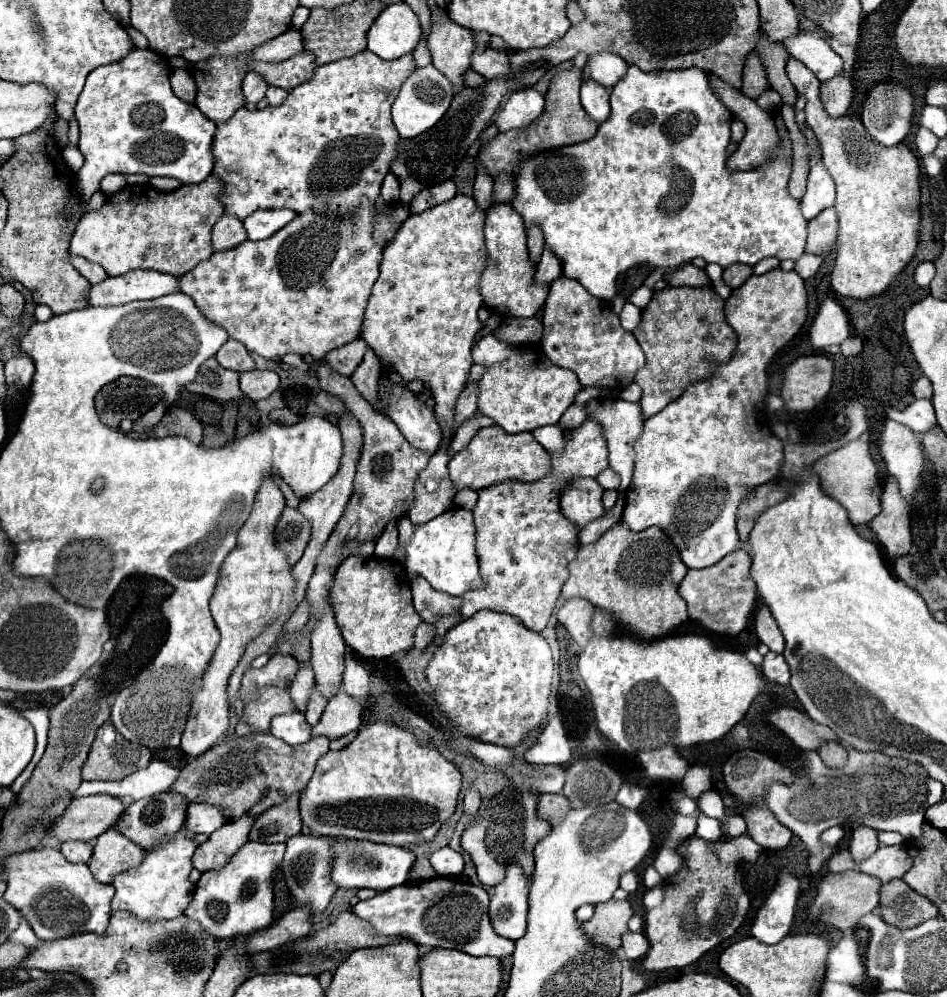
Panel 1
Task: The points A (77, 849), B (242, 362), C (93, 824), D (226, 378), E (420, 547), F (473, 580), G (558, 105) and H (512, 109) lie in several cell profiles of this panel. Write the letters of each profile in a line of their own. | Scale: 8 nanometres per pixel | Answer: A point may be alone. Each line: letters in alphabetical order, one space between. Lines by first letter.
A
B
C
D
E F
G
H

